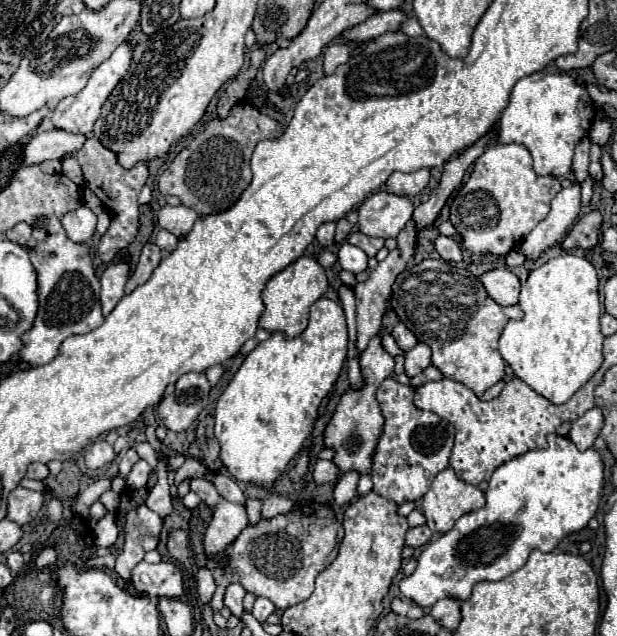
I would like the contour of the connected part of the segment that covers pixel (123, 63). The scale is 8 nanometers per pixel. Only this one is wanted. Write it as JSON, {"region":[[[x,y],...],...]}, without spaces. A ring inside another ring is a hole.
{"region":[[[125,41],[125,43],[121,43],[121,45],[113,51],[113,55],[111,55],[105,63],[101,63],[101,65],[93,71],[93,75],[91,75],[91,79],[87,81],[87,85],[85,85],[83,91],[65,97],[65,99],[55,107],[55,111],[51,113],[53,125],[59,127],[59,129],[63,129],[63,131],[75,131],[75,133],[83,133],[83,135],[91,133],[91,131],[93,131],[93,125],[95,125],[95,121],[97,121],[97,117],[99,117],[99,113],[101,113],[103,103],[107,101],[107,97],[111,95],[111,91],[117,87],[117,83],[127,75],[131,61],[133,61],[133,45]]]}

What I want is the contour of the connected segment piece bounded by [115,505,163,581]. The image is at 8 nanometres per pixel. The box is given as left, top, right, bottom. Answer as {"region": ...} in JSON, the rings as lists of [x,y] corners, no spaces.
{"region":[[[139,505],[127,513],[125,521],[125,547],[117,557],[115,571],[123,579],[131,579],[133,567],[143,561],[147,551],[153,551],[159,543],[159,533],[163,529],[163,519],[149,507]]]}

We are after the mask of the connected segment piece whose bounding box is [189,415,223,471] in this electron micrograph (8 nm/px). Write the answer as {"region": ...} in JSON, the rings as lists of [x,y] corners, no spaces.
{"region":[[[207,415],[205,419],[201,419],[195,433],[197,433],[197,439],[189,445],[189,453],[201,459],[209,471],[219,471],[223,463],[219,459],[219,443],[213,435],[213,417]]]}

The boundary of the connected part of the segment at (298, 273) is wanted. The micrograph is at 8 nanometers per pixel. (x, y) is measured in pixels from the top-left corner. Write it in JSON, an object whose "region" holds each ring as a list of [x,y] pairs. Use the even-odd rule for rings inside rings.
{"region":[[[299,257],[295,263],[287,265],[283,271],[279,271],[267,281],[261,293],[265,311],[259,319],[259,327],[269,333],[283,333],[287,339],[301,335],[309,323],[309,307],[319,297],[323,297],[325,291],[327,291],[325,269],[313,257]]]}

